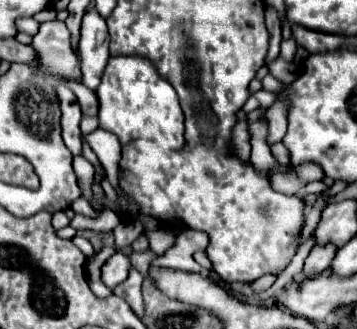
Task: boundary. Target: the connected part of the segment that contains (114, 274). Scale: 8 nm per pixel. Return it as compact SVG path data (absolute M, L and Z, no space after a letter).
M116 252L112 258L108 258L108 262L102 266L102 282L114 290L120 282L126 280L128 276L128 268L130 268L130 258L122 252Z

